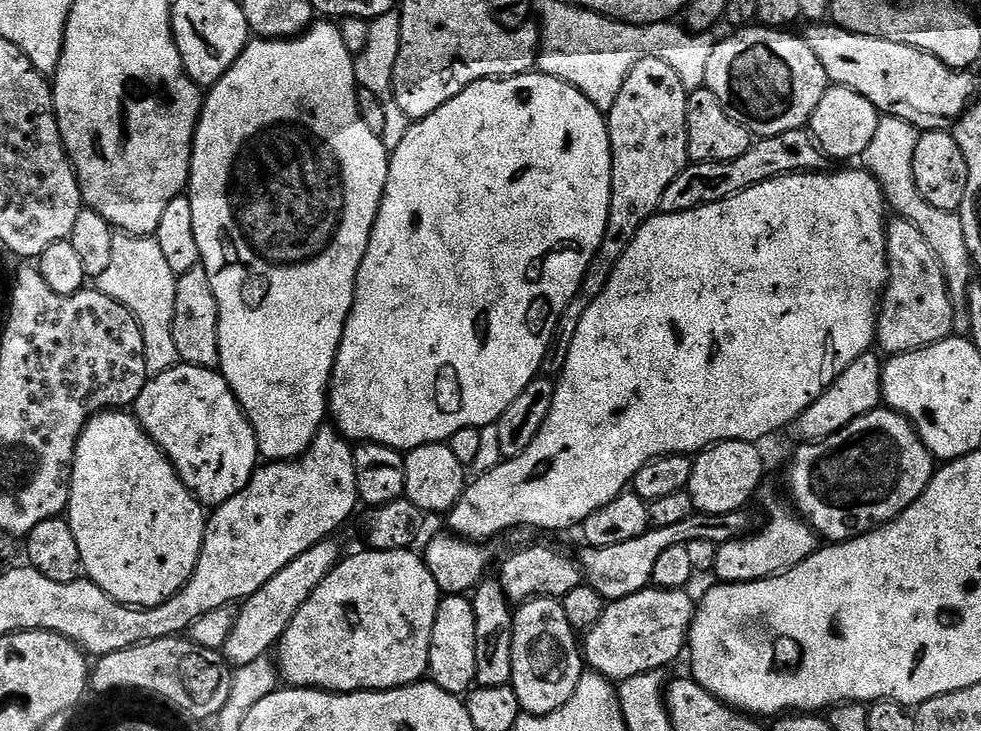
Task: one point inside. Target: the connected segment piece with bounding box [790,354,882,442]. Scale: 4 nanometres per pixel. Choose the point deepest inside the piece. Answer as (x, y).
(856, 392)

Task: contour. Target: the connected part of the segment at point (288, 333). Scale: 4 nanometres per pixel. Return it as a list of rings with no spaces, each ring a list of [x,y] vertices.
[[[319,22],[313,23],[303,34],[287,40],[253,39],[245,46],[244,52],[238,58],[238,62],[234,62],[234,66],[230,66],[227,74],[210,89],[206,99],[203,101],[200,110],[200,119],[196,121],[196,137],[192,143],[192,173],[188,176],[188,186],[186,189],[186,195],[190,202],[190,210],[194,210],[194,238],[198,238],[200,264],[204,267],[206,274],[210,278],[210,286],[214,290],[214,298],[218,302],[218,350],[220,351],[220,366],[218,371],[220,375],[226,378],[230,390],[236,395],[236,400],[239,402],[240,408],[248,416],[248,421],[252,423],[252,429],[256,435],[260,455],[268,462],[298,459],[312,445],[312,439],[318,434],[318,430],[325,427],[326,417],[330,412],[328,406],[328,389],[332,383],[332,367],[336,361],[338,346],[342,342],[344,327],[352,309],[354,294],[356,293],[358,270],[362,266],[362,258],[366,254],[366,246],[372,237],[372,227],[378,218],[378,210],[384,197],[384,187],[386,186],[386,178],[388,177],[389,149],[384,147],[379,135],[374,130],[370,130],[370,126],[366,126],[366,122],[362,118],[360,107],[358,106],[358,98],[356,97],[358,85],[356,82],[354,57],[350,55],[346,50],[346,45],[342,43],[342,34],[340,33],[339,27],[332,22],[320,23],[324,24],[319,24]]]

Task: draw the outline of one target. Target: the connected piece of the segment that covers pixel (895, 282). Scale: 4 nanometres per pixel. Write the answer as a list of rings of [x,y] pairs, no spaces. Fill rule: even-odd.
[[[889,219],[886,231],[888,234],[888,283],[881,295],[876,318],[875,343],[878,348],[880,344],[881,350],[879,349],[879,351],[884,354],[913,352],[949,339],[953,335],[954,321],[958,312],[957,309],[952,309],[954,301],[948,293],[948,283],[944,277],[942,266],[938,262],[934,250],[930,250],[930,242],[926,242],[926,238],[922,238],[918,226],[914,226],[914,222],[909,220]]]

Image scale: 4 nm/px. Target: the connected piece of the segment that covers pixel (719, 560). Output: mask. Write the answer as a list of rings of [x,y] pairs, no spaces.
[[[784,504],[774,505],[768,512],[768,521],[761,528],[759,525],[741,540],[731,540],[729,544],[719,545],[716,550],[715,579],[725,584],[764,580],[777,572],[786,572],[813,556],[818,547],[816,531],[789,505],[788,508]]]

